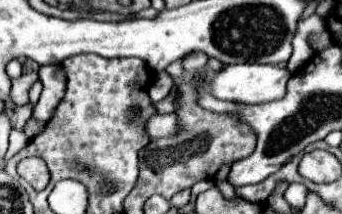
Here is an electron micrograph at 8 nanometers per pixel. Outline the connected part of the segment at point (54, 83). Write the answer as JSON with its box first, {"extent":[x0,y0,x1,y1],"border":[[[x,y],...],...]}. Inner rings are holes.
{"extent":[32,66,66,124],"border":[[[40,66],[40,82],[44,84],[44,90],[40,94],[40,100],[34,108],[32,118],[36,122],[46,124],[50,120],[50,116],[54,114],[54,108],[58,106],[58,102],[64,96],[66,90],[66,78],[62,72],[62,66]]]}

